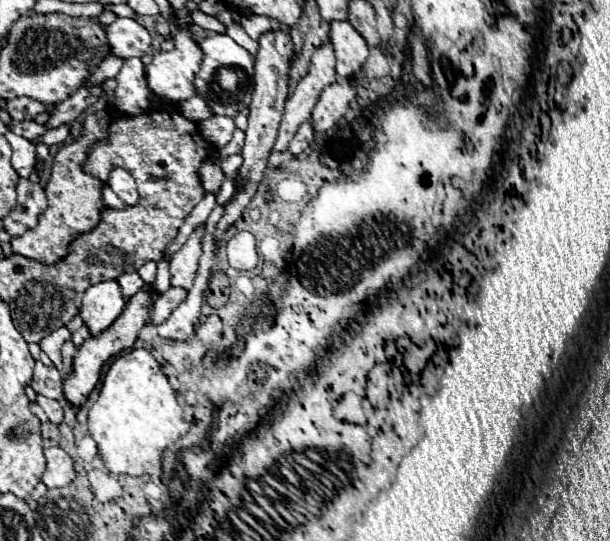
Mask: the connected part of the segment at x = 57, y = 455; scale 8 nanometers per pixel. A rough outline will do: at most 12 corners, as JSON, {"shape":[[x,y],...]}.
{"shape":[[60,447],[44,449],[46,487],[74,479],[70,455]]}

